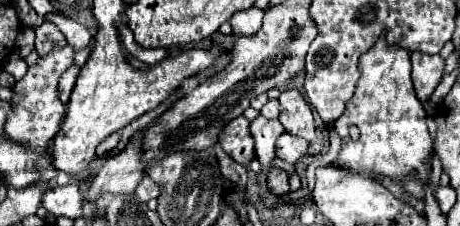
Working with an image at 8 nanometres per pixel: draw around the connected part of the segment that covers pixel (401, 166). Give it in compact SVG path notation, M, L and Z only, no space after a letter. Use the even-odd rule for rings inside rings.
M378 39L378 43L360 57L360 71L362 77L358 79L354 97L346 103L346 111L342 117L336 119L334 129L342 139L342 149L338 153L336 165L342 171L350 171L350 173L362 173L372 177L374 181L382 181L382 179L392 179L404 185L404 191L422 201L424 199L424 185L428 183L430 177L430 163L434 157L432 151L432 137L428 133L426 127L426 113L422 103L418 101L414 87L412 87L412 79L410 79L410 53L404 51L402 47L396 45L386 45L384 39ZM356 125L360 129L360 139L352 141L348 137L348 127Z

